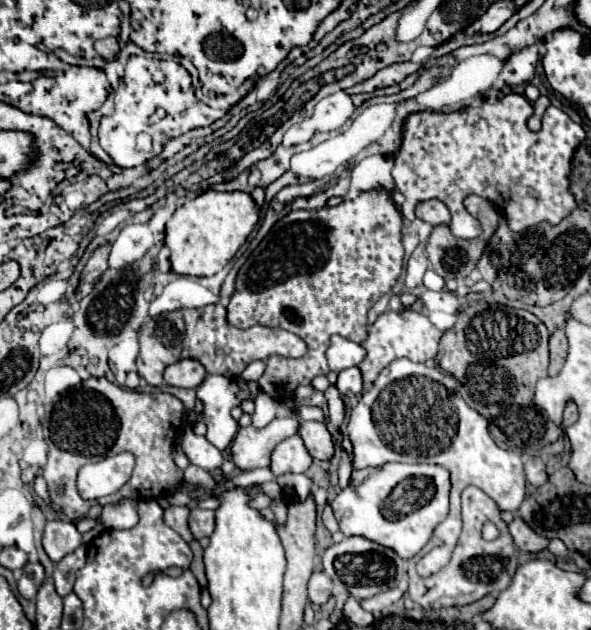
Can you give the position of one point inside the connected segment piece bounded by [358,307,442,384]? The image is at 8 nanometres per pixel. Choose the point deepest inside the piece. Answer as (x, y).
(394, 334)

